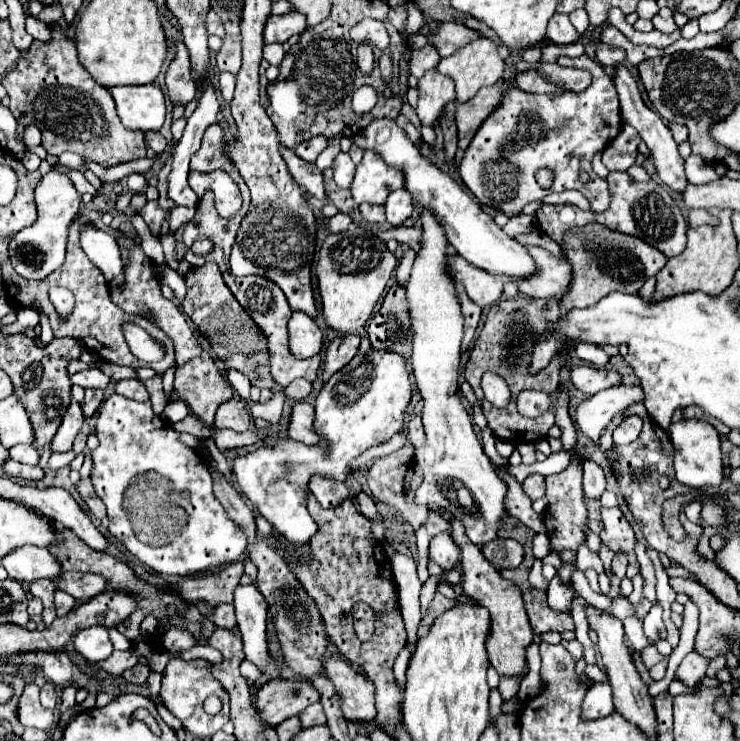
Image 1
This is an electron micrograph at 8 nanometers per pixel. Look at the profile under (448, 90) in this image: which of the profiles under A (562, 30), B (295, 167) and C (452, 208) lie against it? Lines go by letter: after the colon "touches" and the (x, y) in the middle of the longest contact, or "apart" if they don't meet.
A: apart
B: apart
C: apart

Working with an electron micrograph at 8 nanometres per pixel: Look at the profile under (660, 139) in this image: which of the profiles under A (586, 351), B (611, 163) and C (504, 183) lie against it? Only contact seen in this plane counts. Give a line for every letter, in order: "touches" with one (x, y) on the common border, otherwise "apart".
A: apart
B: touches (634, 129)
C: touches (617, 96)

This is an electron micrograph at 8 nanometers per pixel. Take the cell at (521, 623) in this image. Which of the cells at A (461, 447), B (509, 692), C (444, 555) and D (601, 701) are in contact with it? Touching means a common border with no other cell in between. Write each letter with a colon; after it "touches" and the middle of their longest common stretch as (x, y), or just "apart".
A: touches (464, 529)
B: touches (510, 676)
C: touches (456, 545)
D: apart

